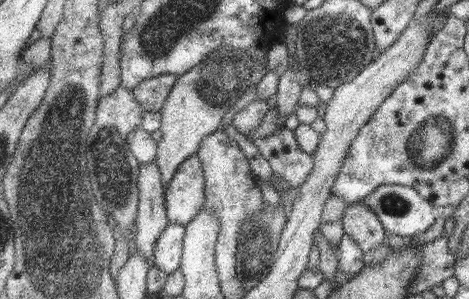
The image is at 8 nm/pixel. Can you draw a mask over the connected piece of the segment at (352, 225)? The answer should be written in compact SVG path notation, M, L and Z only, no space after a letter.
M350 204L345 207L341 217L341 224L344 234L360 246L364 253L372 246L385 242L386 233L376 214L364 206L364 204Z

